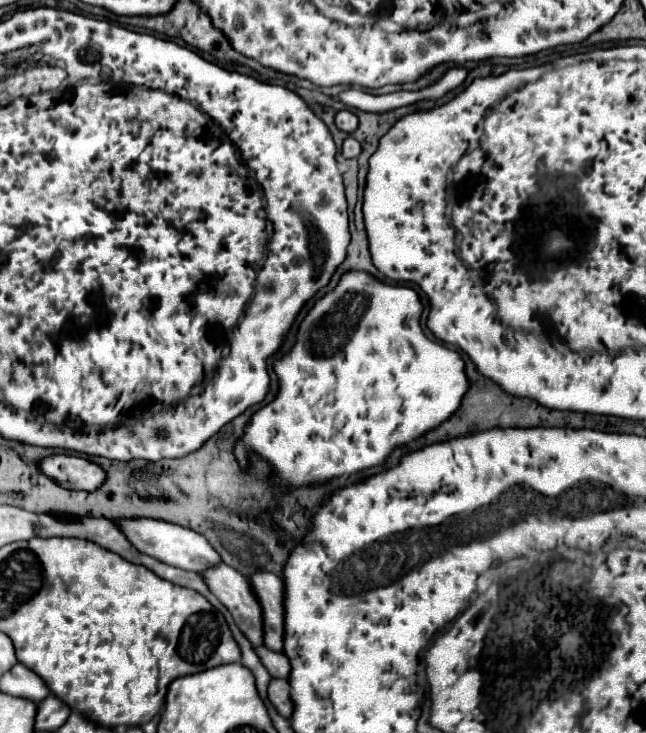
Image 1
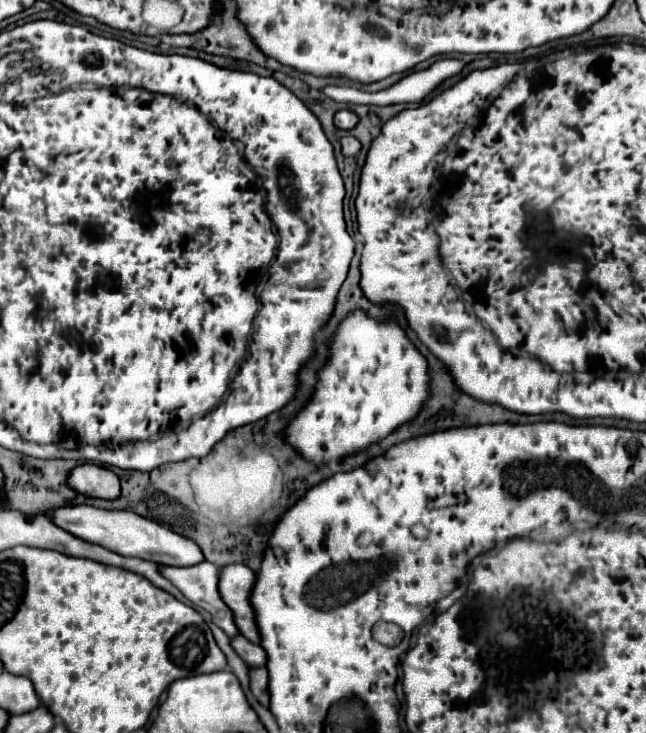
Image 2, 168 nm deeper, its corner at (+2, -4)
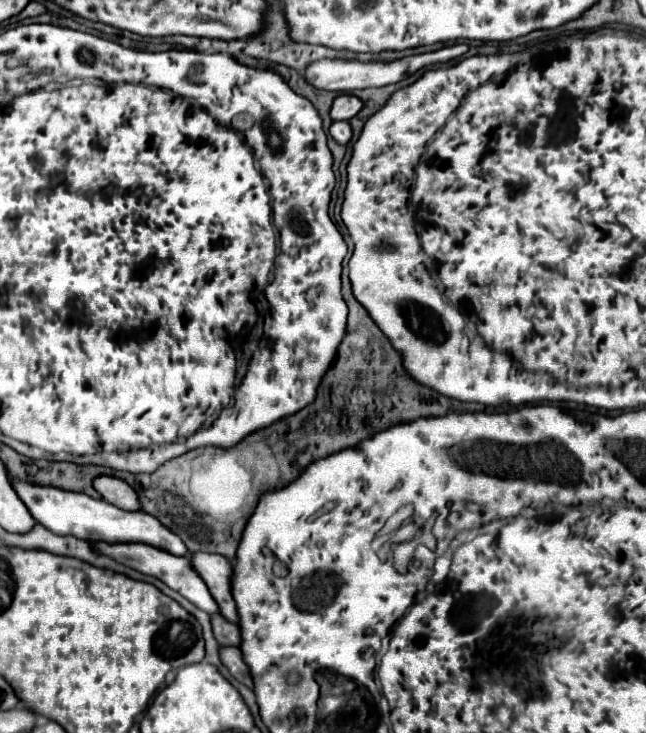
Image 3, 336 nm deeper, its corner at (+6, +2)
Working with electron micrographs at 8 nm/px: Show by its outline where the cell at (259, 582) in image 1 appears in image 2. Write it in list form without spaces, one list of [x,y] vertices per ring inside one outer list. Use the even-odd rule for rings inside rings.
[[[231,564],[219,570],[219,594],[225,600],[225,604],[233,610],[233,620],[239,632],[253,644],[259,644],[255,614],[249,604],[253,584],[255,572],[243,564]]]

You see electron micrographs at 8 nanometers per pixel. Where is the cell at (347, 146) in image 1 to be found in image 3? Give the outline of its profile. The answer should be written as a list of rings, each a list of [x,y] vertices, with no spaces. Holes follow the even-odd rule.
[[[333,122],[331,128],[329,128],[329,132],[335,138],[335,142],[339,142],[339,144],[349,144],[349,140],[353,136],[349,122]]]

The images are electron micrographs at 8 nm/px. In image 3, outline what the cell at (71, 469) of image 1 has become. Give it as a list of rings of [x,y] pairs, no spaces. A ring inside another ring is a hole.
[[[97,476],[93,480],[93,486],[109,504],[123,510],[139,510],[137,494],[125,480],[111,478],[111,476]]]

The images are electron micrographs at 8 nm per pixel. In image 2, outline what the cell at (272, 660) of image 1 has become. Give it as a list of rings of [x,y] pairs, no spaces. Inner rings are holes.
[[[241,634],[233,636],[231,644],[233,644],[233,650],[237,652],[237,656],[241,656],[241,660],[245,660],[245,664],[265,666],[265,650],[259,644],[245,640],[245,636],[241,636]]]

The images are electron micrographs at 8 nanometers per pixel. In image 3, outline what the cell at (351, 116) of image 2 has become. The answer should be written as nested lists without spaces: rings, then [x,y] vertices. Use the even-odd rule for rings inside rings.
[[[341,94],[333,100],[333,106],[331,106],[331,120],[351,120],[359,110],[361,110],[361,100],[357,96],[347,96],[347,94]]]

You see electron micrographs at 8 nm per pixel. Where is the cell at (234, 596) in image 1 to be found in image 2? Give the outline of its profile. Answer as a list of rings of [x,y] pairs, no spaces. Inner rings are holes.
[[[201,562],[187,568],[161,566],[161,576],[165,576],[173,586],[177,586],[189,602],[207,610],[213,618],[213,624],[227,632],[229,638],[233,638],[239,632],[237,626],[233,624],[233,612],[219,596],[217,590],[219,568],[215,564]]]

